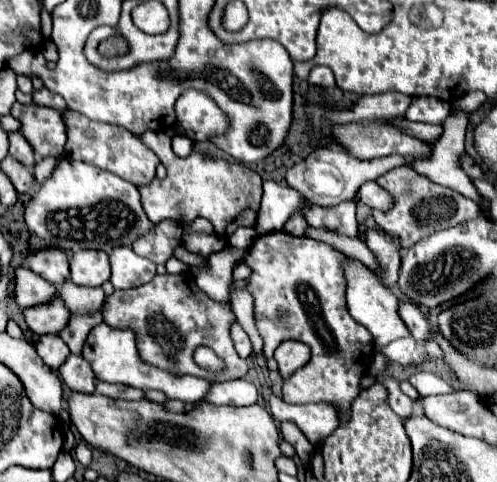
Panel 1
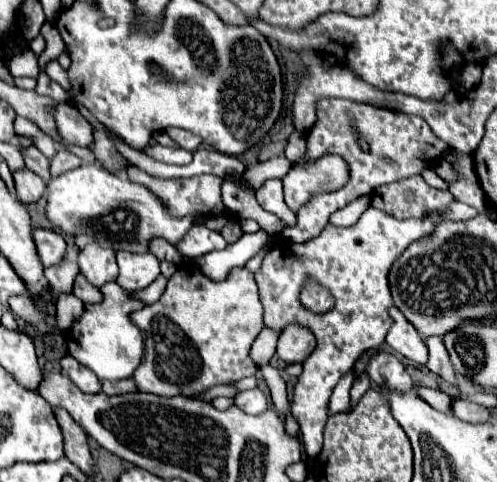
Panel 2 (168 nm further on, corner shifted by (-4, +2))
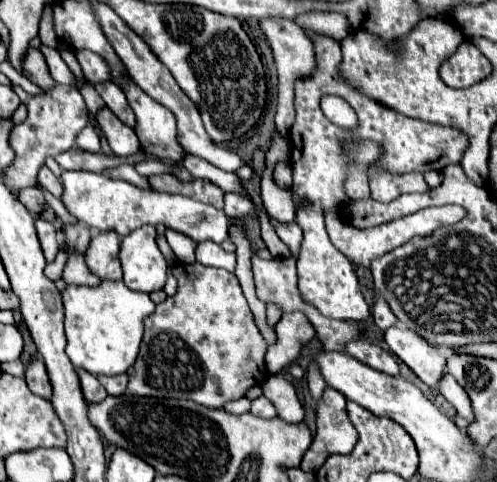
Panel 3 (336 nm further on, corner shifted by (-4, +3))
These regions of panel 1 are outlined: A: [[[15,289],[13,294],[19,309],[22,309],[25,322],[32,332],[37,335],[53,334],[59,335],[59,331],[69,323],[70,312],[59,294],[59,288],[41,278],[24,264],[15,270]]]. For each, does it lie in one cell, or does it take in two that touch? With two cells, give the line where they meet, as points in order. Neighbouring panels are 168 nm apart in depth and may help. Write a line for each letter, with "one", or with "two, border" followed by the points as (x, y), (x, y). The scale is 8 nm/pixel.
A: two, border (58, 294), (45, 302), (21, 308)

